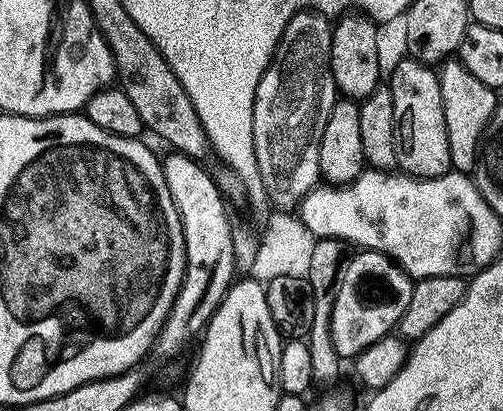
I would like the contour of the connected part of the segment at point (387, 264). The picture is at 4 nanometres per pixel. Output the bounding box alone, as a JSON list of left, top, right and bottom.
[331,251,414,359]

